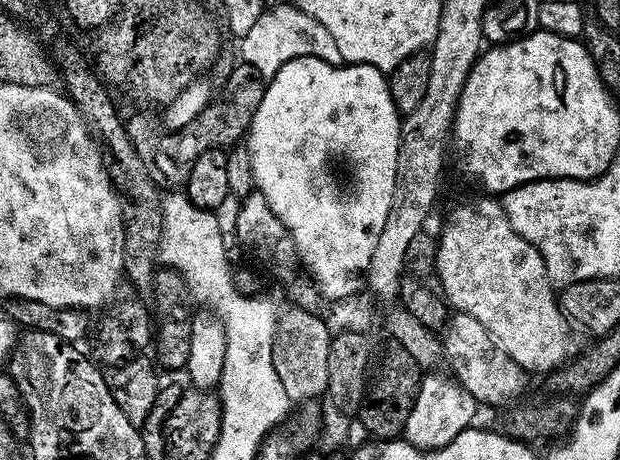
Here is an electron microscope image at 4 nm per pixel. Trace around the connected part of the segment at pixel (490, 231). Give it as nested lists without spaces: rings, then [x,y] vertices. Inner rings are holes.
[[[479,195],[476,201],[463,201],[451,209],[443,234],[438,234],[437,281],[443,284],[441,293],[452,310],[468,313],[489,331],[491,338],[498,343],[524,371],[536,369],[539,375],[546,375],[559,368],[572,356],[576,348],[571,338],[571,325],[557,296],[553,278],[547,272],[547,265],[539,249],[528,243],[509,223],[507,212],[494,196]]]

